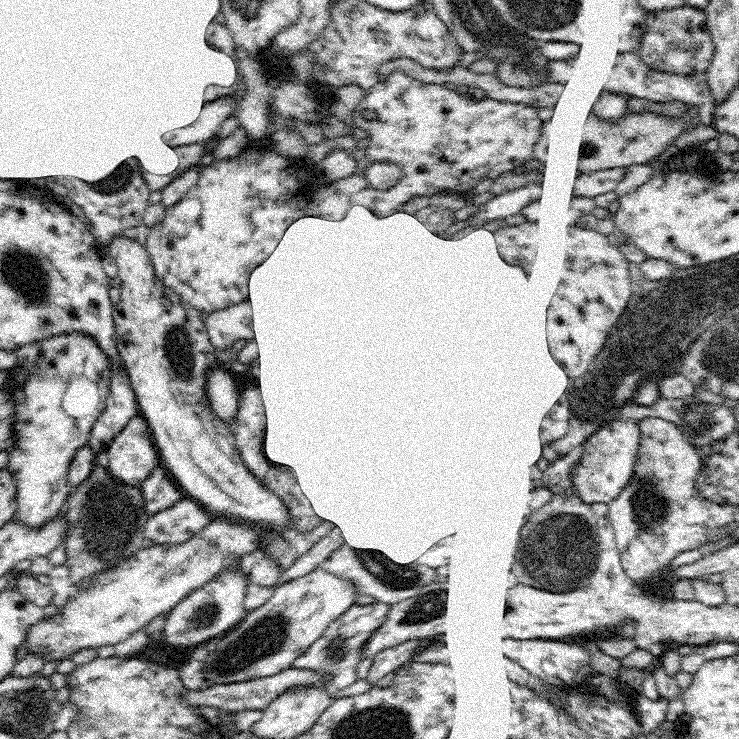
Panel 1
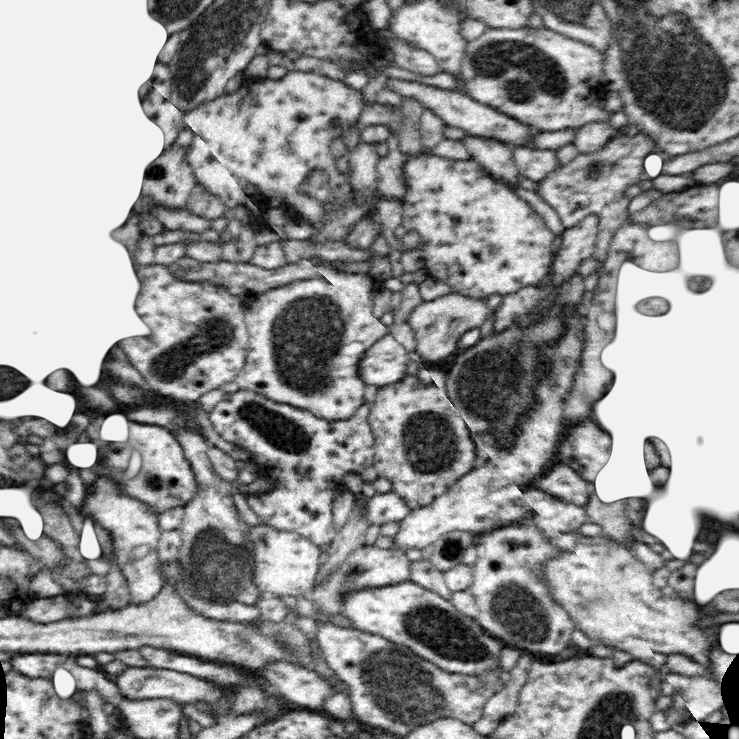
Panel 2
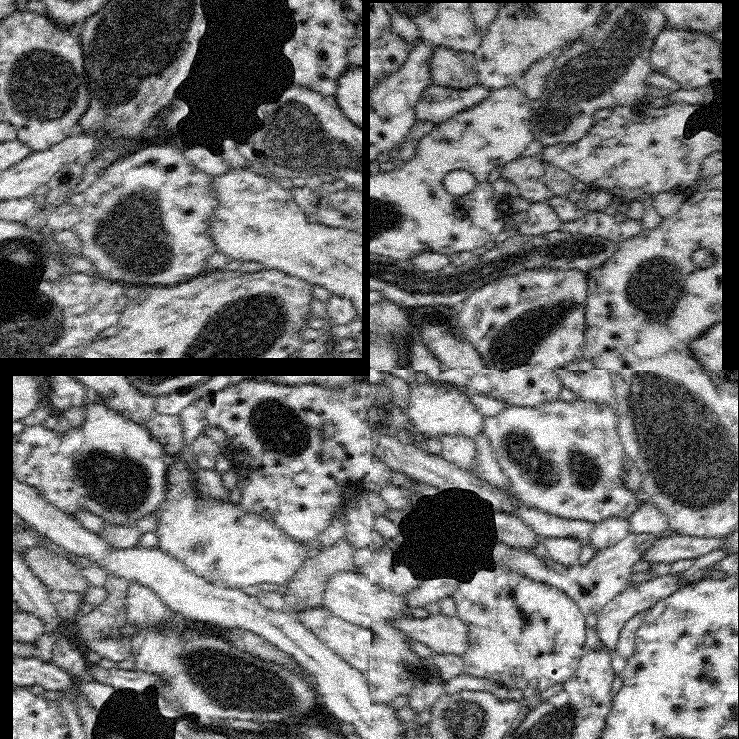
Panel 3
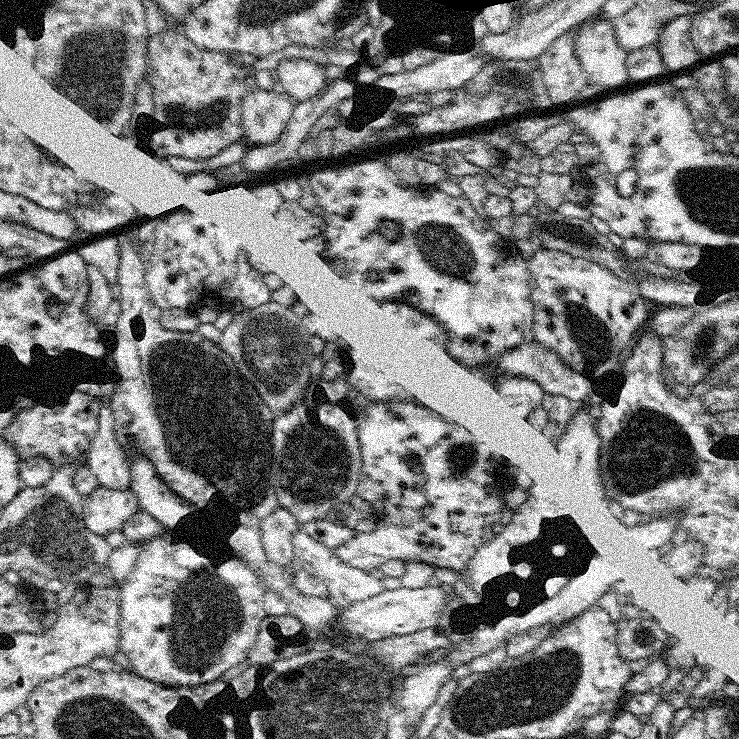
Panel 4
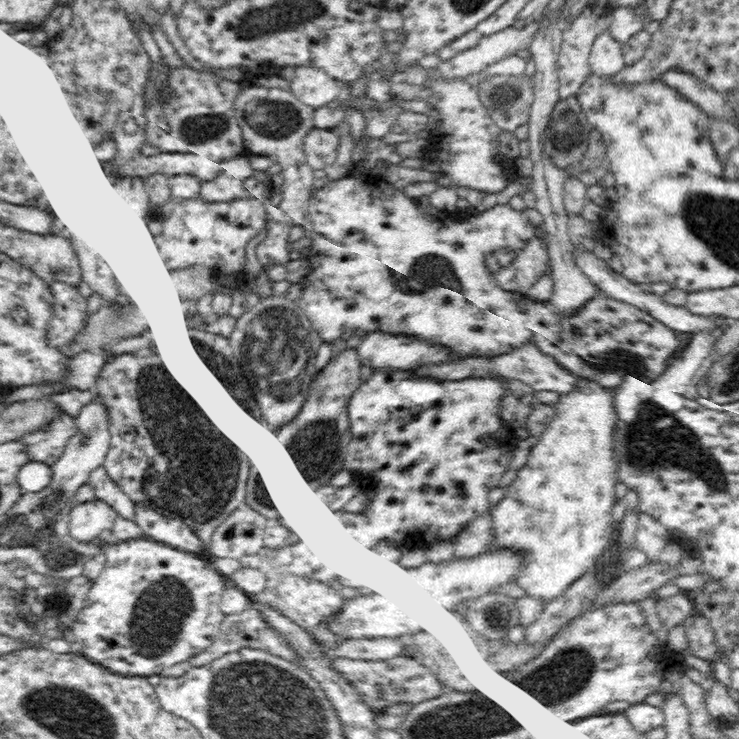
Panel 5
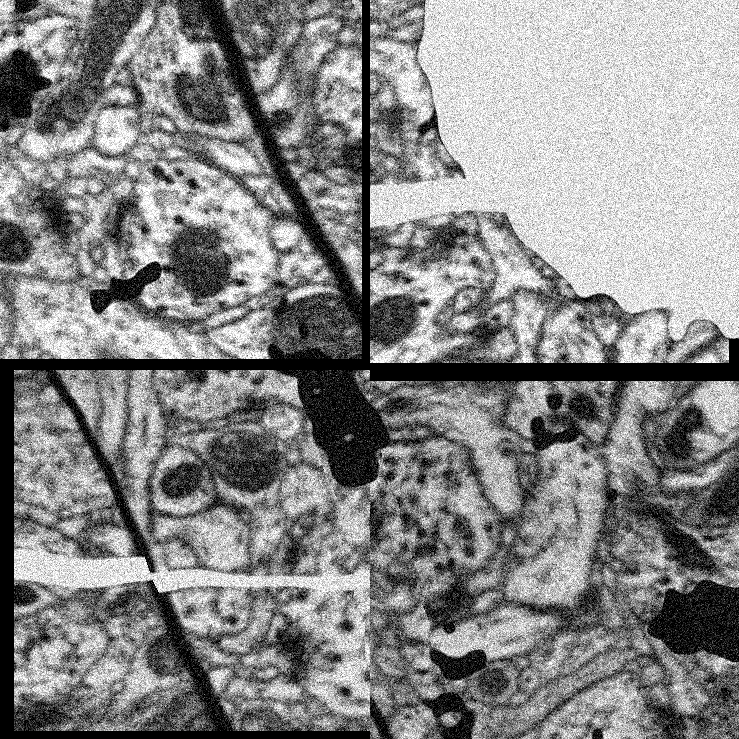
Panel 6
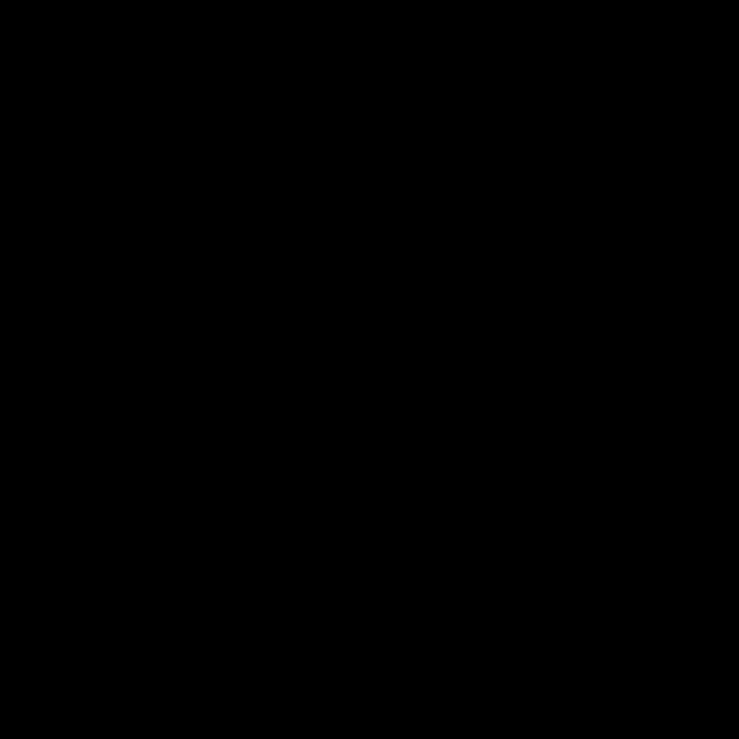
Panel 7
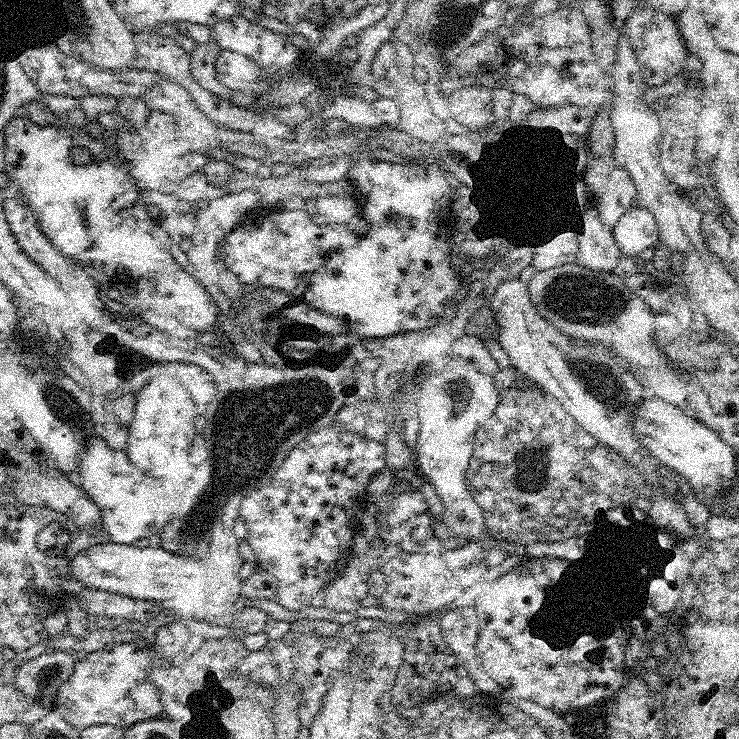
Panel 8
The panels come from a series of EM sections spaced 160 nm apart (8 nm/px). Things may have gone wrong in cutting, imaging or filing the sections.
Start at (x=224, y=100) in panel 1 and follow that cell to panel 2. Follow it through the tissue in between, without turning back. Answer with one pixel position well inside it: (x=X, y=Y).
(x=457, y=108)

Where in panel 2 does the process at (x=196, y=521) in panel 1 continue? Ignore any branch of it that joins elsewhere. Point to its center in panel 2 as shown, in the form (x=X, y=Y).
(x=555, y=515)

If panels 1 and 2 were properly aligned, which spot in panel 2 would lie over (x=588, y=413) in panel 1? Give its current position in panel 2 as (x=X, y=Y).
(x=181, y=417)

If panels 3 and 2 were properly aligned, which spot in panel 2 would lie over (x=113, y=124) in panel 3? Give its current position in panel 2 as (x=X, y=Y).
(x=493, y=491)

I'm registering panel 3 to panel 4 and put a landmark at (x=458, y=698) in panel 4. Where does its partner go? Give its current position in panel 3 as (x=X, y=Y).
(x=303, y=689)

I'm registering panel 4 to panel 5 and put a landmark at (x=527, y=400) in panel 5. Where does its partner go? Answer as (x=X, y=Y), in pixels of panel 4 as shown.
(x=535, y=416)

